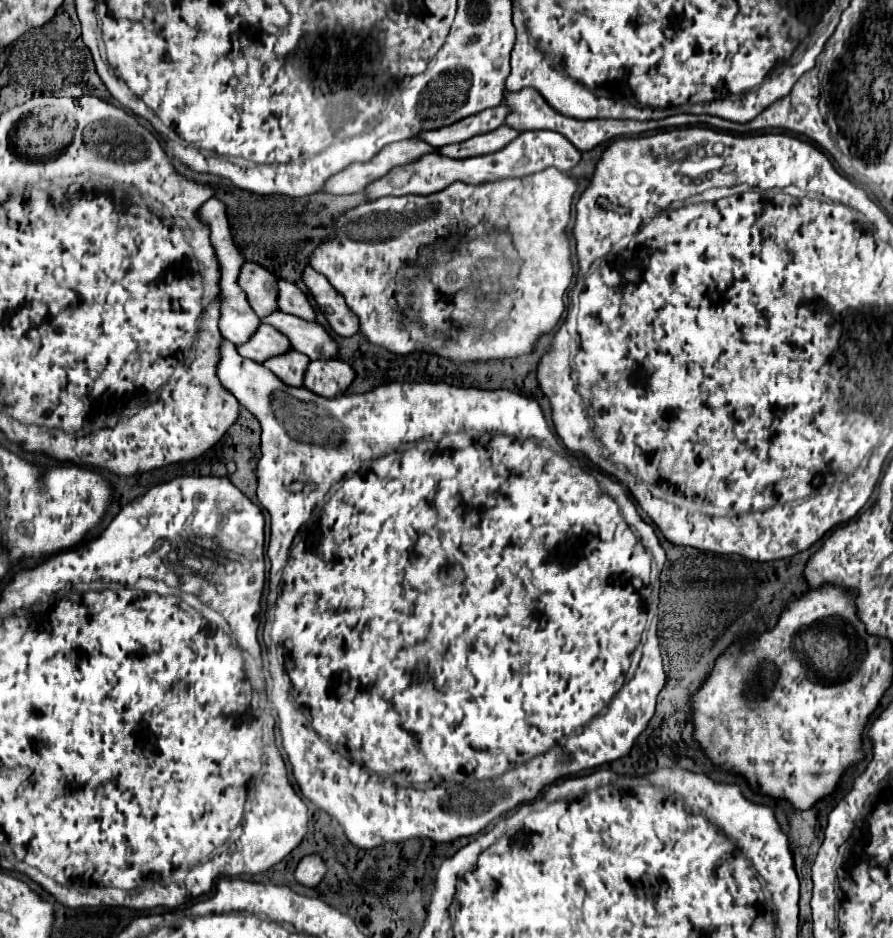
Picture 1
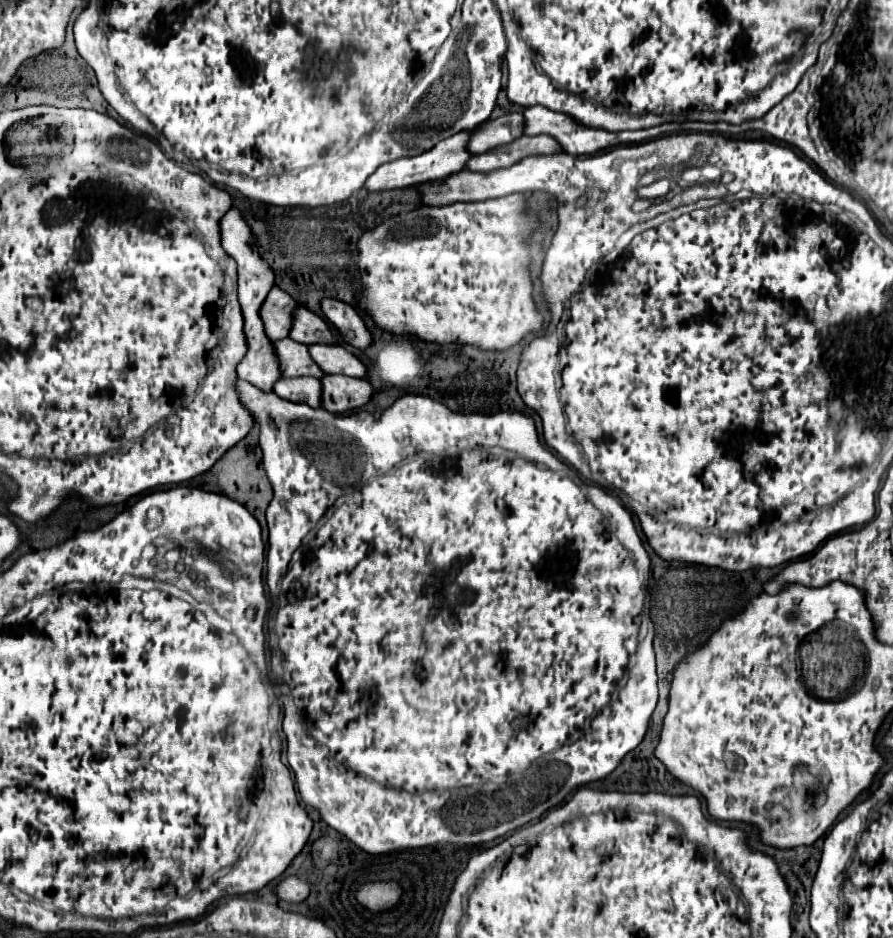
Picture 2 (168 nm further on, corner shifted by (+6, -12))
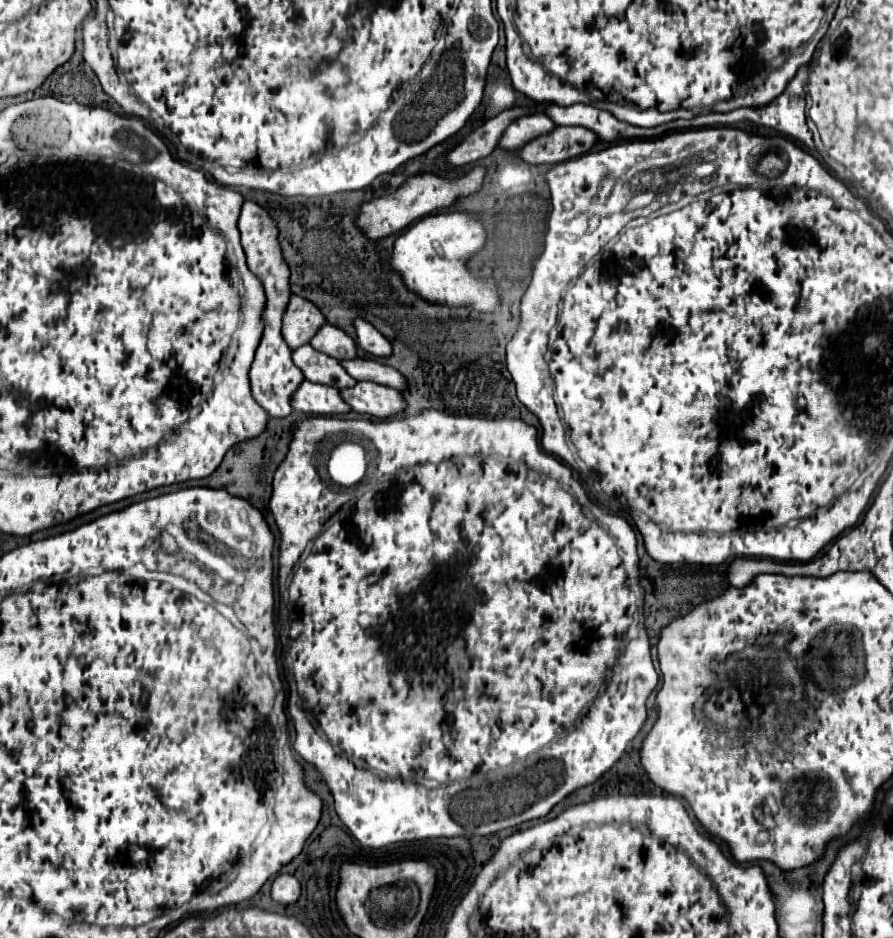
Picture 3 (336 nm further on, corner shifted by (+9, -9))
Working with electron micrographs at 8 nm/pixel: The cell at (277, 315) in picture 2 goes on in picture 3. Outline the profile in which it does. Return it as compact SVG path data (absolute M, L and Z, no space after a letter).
M291 296L287 310L283 314L281 334L293 350L295 346L307 344L311 340L311 334L315 334L315 330L319 330L323 322L323 314L313 302L303 300L299 296Z

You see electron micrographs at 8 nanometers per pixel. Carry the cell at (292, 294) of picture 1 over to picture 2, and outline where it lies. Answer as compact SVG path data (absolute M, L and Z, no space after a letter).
M306 307L296 309L290 337L300 343L306 343L306 345L316 345L316 343L336 345L338 343L338 339L332 335L328 323L322 317L318 317L316 313L308 311Z

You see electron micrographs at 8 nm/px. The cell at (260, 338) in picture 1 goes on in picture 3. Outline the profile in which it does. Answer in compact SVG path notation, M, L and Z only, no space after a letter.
M309 344L293 350L293 362L303 372L305 380L309 380L309 382L321 382L321 384L327 384L333 388L351 386L351 382L355 382L343 370L343 366L339 366L337 360L333 360L331 356L327 356L323 352L317 352Z

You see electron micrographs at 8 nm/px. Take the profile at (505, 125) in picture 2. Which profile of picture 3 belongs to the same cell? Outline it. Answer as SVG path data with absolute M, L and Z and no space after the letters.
M543 112L519 116L511 122L511 126L507 126L503 136L499 138L499 148L517 150L517 148L525 146L527 140L533 140L545 132L551 132L553 128L555 126L551 126L551 120L543 118Z

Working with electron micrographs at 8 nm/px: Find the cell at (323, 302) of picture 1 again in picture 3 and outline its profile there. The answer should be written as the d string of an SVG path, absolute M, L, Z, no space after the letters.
M353 318L353 328L357 334L357 346L373 356L387 356L391 354L391 344L363 318Z

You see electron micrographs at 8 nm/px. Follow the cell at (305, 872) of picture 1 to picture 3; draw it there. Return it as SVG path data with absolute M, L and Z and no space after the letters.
M279 874L271 886L271 898L279 904L293 904L301 896L301 884L293 874Z

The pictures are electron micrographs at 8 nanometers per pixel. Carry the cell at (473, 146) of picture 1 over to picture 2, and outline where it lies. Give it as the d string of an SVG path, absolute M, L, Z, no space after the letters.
M522 135L520 139L502 145L498 149L492 149L490 153L482 153L482 155L474 155L468 161L468 169L470 171L496 171L496 169L504 169L510 167L526 157L532 155L552 155L552 153L562 153L564 149L558 149L558 141L554 141L554 137L526 137Z

